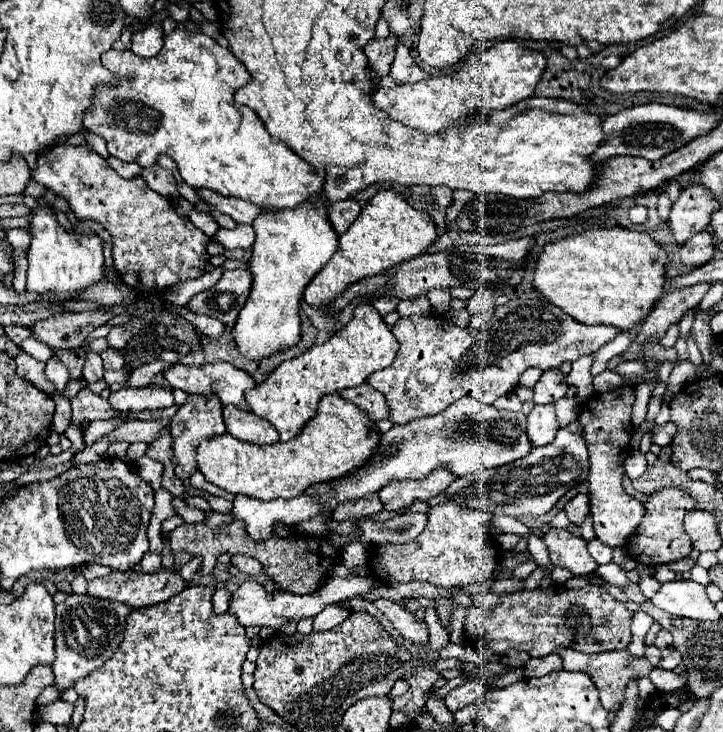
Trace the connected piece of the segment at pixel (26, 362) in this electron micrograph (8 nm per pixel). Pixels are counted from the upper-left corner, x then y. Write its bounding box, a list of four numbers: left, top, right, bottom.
[15,354,55,394]

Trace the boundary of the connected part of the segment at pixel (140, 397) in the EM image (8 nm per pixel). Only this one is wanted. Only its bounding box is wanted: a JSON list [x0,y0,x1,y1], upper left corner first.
[109,386,173,412]

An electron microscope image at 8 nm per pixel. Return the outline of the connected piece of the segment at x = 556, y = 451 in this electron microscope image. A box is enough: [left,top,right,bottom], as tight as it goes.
[445,420,589,516]

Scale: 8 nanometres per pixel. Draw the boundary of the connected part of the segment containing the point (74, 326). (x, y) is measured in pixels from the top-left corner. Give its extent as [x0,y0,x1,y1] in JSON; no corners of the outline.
[31,310,111,350]

